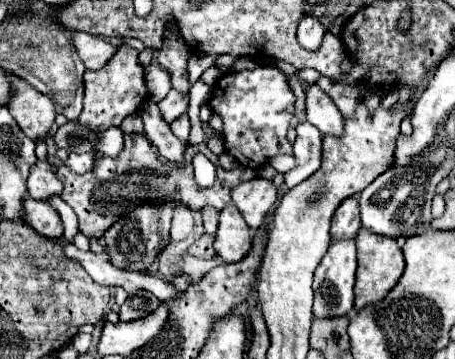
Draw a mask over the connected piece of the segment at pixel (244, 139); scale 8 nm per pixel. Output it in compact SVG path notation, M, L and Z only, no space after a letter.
M255 67L251 71L229 71L215 85L211 95L213 113L223 119L225 149L239 165L243 159L251 167L267 163L279 153L291 153L293 145L287 141L287 129L293 119L295 95L287 85L287 77L275 67Z

